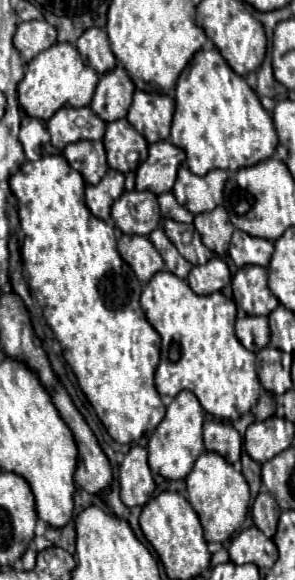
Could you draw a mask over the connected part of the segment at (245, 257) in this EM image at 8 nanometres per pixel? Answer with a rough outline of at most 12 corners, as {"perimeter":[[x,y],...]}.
{"perimeter":[[234,230],[228,254],[238,268],[268,266],[274,244]]}

